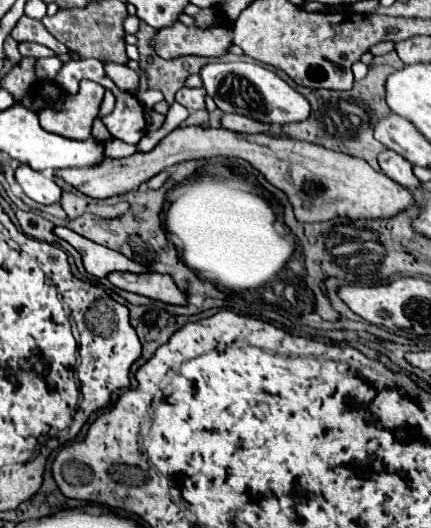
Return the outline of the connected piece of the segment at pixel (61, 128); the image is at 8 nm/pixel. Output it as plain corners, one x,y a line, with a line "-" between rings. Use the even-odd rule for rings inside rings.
82,80
80,83
80,89
75,95
68,95
64,91
60,91
52,81
38,81
32,89
34,95
46,99
48,107
40,111
40,125
44,131
50,131
50,133
56,133
60,137
66,137
66,139
74,139
74,141
84,141
90,137
90,129
92,129
92,121
94,117
97,117
99,108
102,103
105,89
100,84
90,80
-
52,103
56,103
60,109
58,111
52,111

